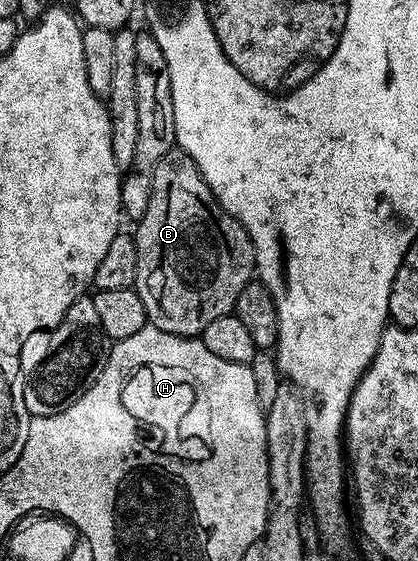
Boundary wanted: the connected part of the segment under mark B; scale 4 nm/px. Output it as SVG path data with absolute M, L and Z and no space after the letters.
M178 147L157 163L149 207L145 207L145 215L134 228L137 279L133 288L141 303L145 303L148 322L166 333L198 338L213 319L226 317L234 310L237 295L241 295L244 287L256 276L255 248L245 227L219 206L197 163L193 163L193 159Z

